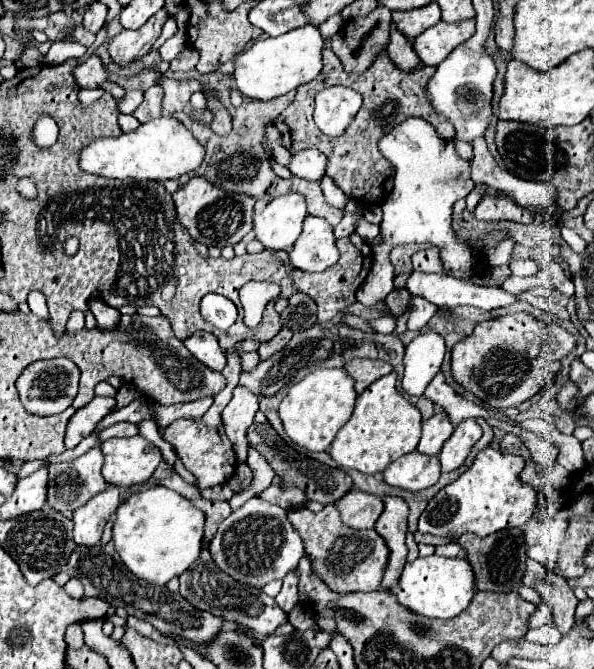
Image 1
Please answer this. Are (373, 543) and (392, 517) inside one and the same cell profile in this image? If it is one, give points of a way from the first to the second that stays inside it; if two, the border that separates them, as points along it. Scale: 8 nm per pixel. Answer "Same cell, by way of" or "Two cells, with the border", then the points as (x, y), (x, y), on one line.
Two cells, with the border (375, 529), (389, 549), (387, 565), (378, 589)

